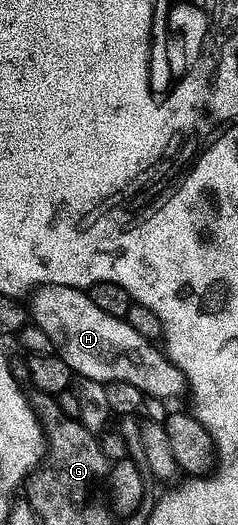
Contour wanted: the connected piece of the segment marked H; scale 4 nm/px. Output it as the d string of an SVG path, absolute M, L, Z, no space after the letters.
M40 287L34 292L31 301L29 314L34 326L40 327L48 335L49 341L55 343L57 354L76 376L92 379L104 385L137 385L137 389L141 389L144 396L164 401L172 401L171 399L177 398L182 391L184 394L188 390L187 379L156 344L145 341L145 337L141 337L141 333L137 333L137 329L133 329L125 319L109 317L109 313L97 309L86 290L78 287Z

